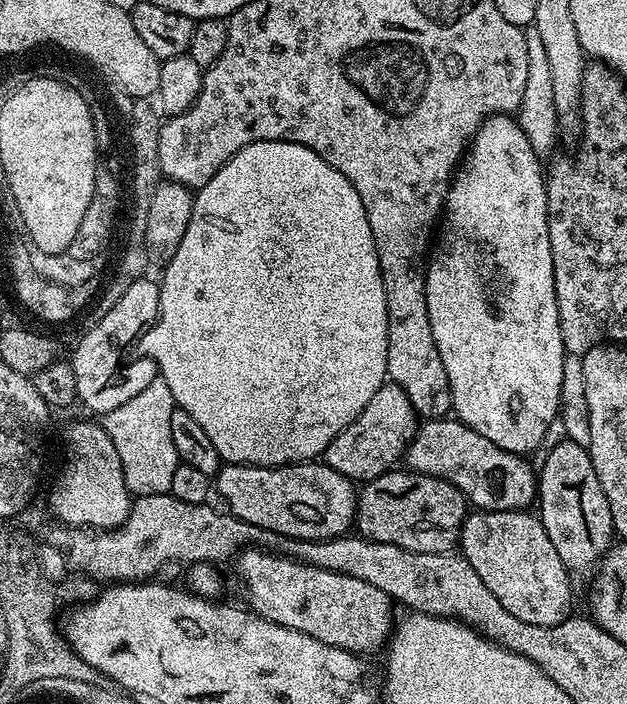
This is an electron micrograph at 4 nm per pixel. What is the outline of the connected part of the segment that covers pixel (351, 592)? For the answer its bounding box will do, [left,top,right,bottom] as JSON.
[235,548,394,654]

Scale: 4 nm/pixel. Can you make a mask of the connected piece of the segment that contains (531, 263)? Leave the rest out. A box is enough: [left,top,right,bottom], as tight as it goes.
[424,114,564,457]

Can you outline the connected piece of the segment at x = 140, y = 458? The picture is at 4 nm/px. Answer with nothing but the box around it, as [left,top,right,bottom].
[103,378,181,497]

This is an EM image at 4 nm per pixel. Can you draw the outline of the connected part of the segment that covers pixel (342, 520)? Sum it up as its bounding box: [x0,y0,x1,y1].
[214,462,358,540]

